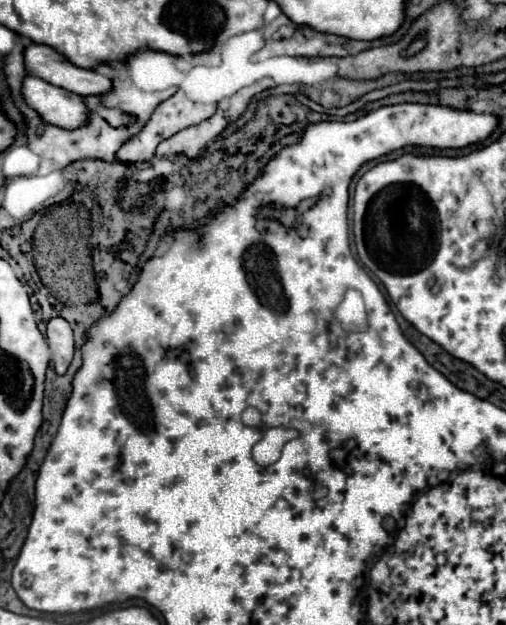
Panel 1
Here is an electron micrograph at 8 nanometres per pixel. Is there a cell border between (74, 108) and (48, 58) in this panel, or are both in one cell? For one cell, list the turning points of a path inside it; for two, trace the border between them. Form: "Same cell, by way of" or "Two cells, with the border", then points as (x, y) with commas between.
Two cells, with the border (29, 75), (40, 77), (43, 81), (51, 83), (51, 85), (62, 87), (84, 98)

